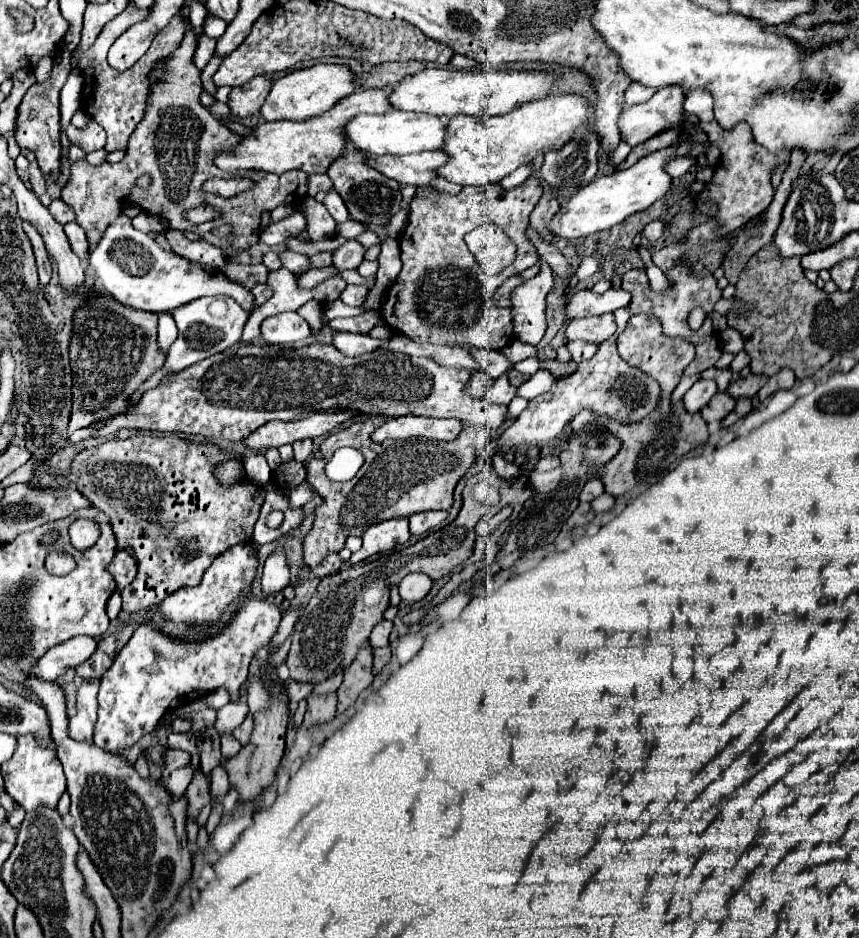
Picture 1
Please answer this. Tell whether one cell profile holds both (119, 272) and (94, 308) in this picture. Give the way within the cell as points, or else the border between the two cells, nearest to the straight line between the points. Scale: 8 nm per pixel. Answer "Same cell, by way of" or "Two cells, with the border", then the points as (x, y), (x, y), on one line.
Two cells, with the border (97, 283), (99, 283), (102, 290), (107, 290), (119, 303), (133, 309), (158, 315)

